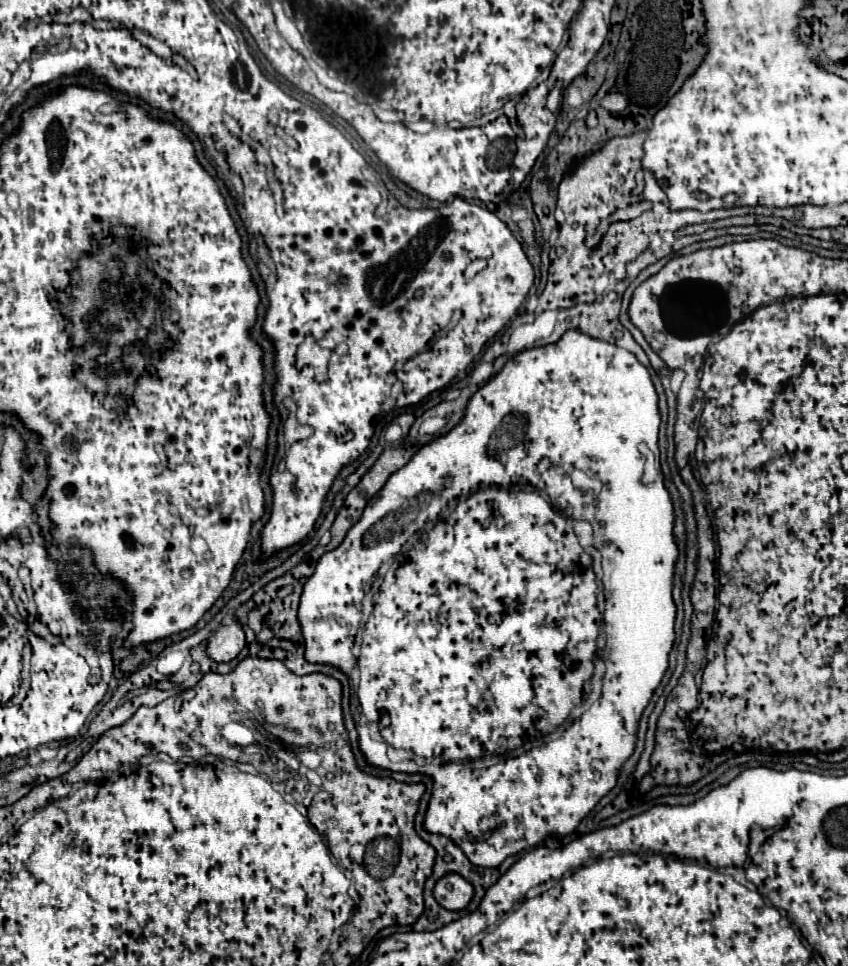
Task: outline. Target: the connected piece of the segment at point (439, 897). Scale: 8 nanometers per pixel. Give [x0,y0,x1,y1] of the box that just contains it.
[434,873,474,911]

